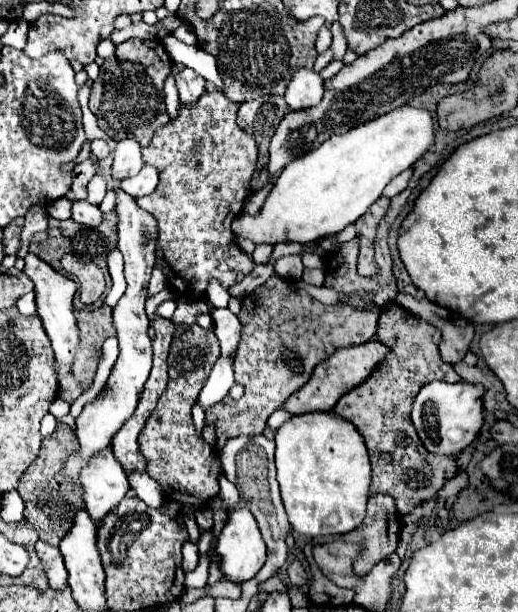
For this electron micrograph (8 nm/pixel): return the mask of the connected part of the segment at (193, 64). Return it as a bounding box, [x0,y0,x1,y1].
[164,35,226,89]

